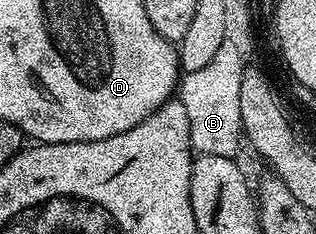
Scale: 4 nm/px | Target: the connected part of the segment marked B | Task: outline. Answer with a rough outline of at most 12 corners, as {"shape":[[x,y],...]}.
{"shape":[[225,43],[178,81],[197,154],[242,146],[245,54]]}

